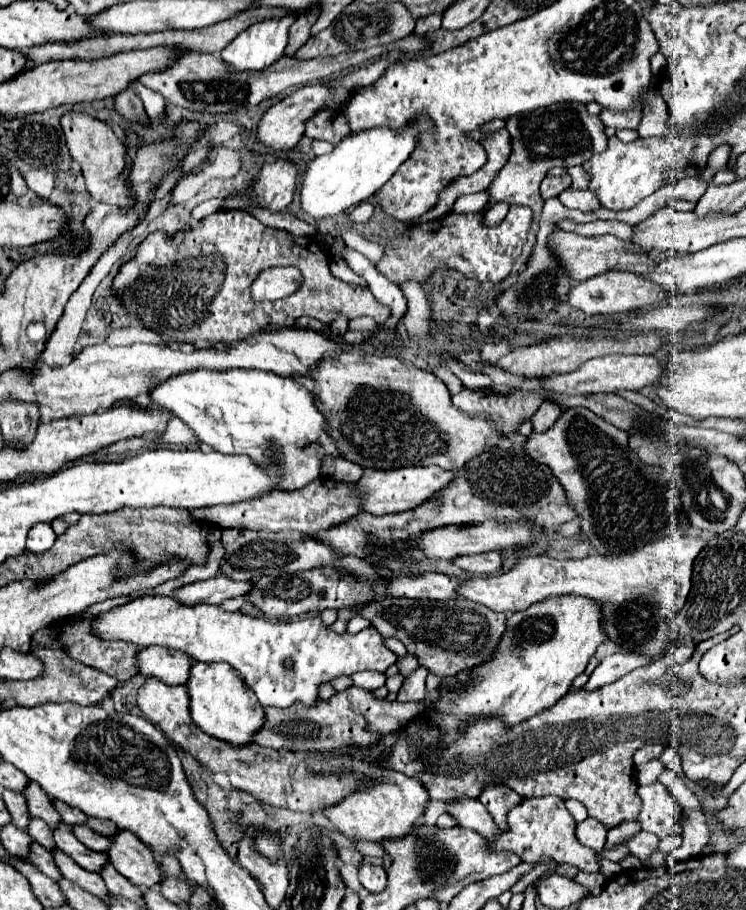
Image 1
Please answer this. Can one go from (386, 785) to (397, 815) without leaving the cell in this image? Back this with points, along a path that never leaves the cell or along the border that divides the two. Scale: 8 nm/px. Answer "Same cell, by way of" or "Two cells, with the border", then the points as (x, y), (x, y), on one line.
Same cell, by way of (400, 800)

